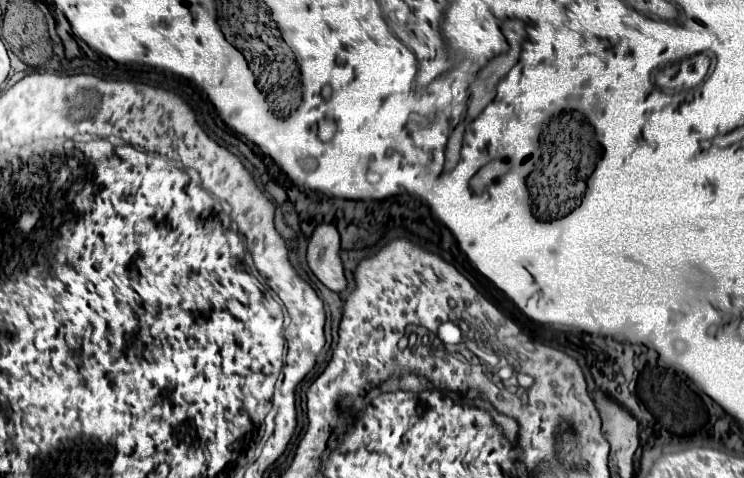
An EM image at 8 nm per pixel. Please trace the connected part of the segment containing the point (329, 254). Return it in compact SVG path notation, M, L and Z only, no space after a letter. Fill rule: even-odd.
M320 224L312 232L308 244L308 266L316 278L332 292L342 292L346 288L344 268L340 260L340 236L330 224Z

